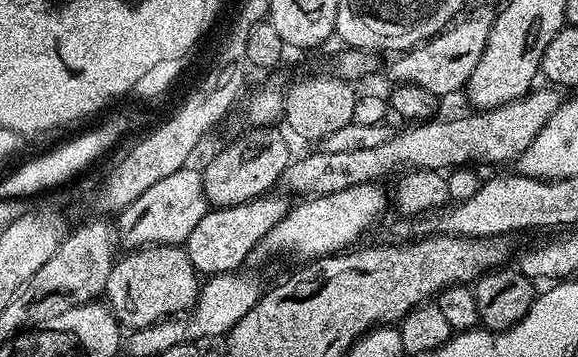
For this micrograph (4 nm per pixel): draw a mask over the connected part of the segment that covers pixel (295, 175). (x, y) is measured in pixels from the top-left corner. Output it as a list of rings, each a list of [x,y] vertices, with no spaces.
[[[533,89],[517,102],[502,104],[493,110],[476,110],[461,118],[437,117],[404,128],[401,134],[389,136],[386,144],[378,148],[354,148],[354,152],[326,152],[319,149],[316,154],[292,160],[285,168],[282,180],[300,196],[319,196],[342,192],[358,184],[376,182],[395,166],[417,170],[438,170],[448,172],[451,166],[464,166],[467,162],[508,162],[519,159],[521,154],[538,136],[538,132],[550,120],[550,116],[561,104],[561,91]]]

